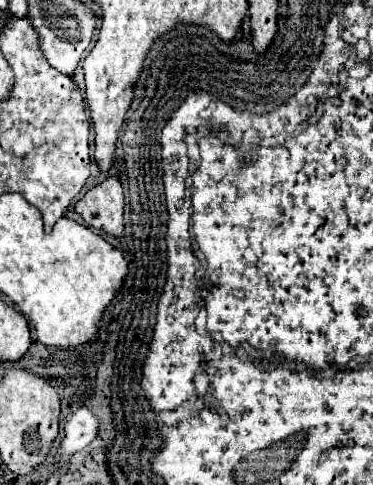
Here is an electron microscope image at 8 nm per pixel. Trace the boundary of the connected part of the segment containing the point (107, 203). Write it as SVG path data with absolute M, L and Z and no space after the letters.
M115 175L95 183L75 205L75 211L89 227L103 229L111 235L123 231L123 189Z

